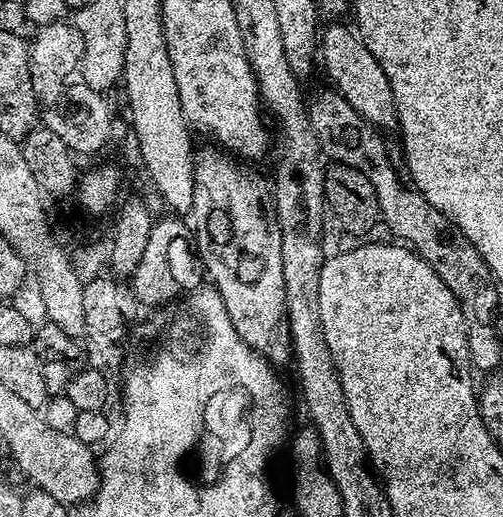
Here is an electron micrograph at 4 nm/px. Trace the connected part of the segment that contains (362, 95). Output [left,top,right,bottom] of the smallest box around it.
[319,25,398,131]

